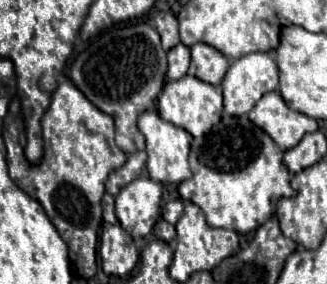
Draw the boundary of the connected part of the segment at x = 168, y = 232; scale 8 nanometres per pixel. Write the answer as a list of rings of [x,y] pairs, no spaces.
[[[159,220],[157,224],[155,224],[155,236],[157,238],[161,238],[161,240],[165,240],[167,244],[171,244],[171,246],[175,246],[175,226],[173,224],[167,224],[165,220]]]

